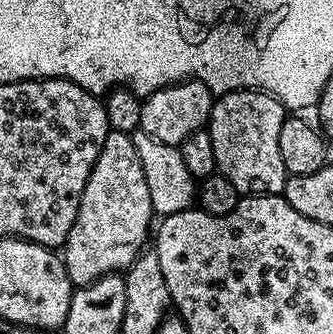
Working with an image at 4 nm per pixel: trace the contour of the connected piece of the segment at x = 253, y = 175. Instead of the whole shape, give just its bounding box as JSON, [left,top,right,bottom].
[208,90,288,195]

